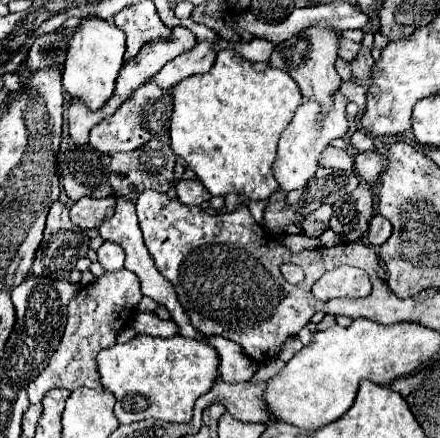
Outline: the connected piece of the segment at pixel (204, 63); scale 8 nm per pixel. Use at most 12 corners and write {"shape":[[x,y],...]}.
{"shape":[[203,23],[181,25],[199,35],[191,51],[169,61],[145,83],[163,91],[215,63],[215,33]]}

